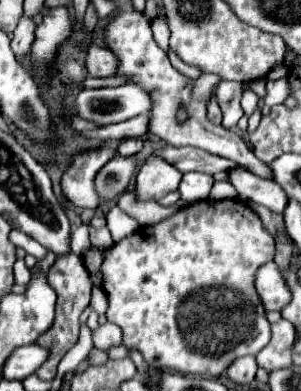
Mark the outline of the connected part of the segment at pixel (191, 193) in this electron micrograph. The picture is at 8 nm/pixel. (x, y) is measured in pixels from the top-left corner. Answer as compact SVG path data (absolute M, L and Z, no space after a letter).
M188 172L188 174L184 174L178 190L182 194L182 200L196 202L196 200L202 200L202 198L208 198L212 184L214 184L214 178L210 174Z

